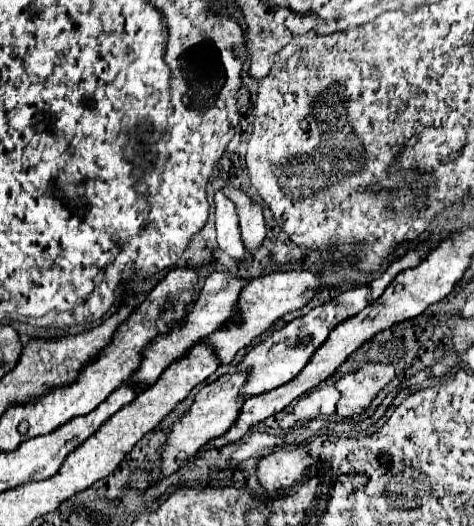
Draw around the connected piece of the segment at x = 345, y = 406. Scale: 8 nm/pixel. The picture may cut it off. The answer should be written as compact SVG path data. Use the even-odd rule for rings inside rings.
M367 362L357 372L349 372L337 380L337 390L341 398L337 402L339 416L359 414L363 408L371 404L375 394L387 386L387 382L395 376L391 364Z

